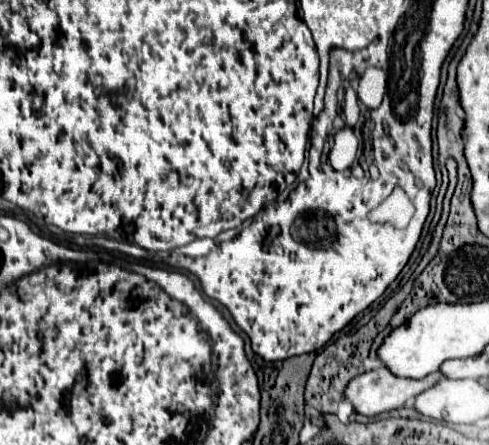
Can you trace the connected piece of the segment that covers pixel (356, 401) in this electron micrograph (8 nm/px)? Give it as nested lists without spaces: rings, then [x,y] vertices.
[[[379,367],[379,369],[365,371],[363,375],[355,377],[347,385],[345,397],[353,403],[355,411],[359,411],[361,415],[373,417],[373,415],[379,415],[379,413],[385,413],[385,411],[393,411],[393,409],[399,409],[399,407],[405,407],[405,405],[413,403],[415,395],[419,395],[421,391],[427,391],[427,387],[435,385],[439,379],[445,379],[445,375],[441,371],[435,371],[435,375],[429,375],[427,379],[415,381],[415,379],[403,379],[403,377],[391,375],[391,371],[387,371],[387,367]]]

